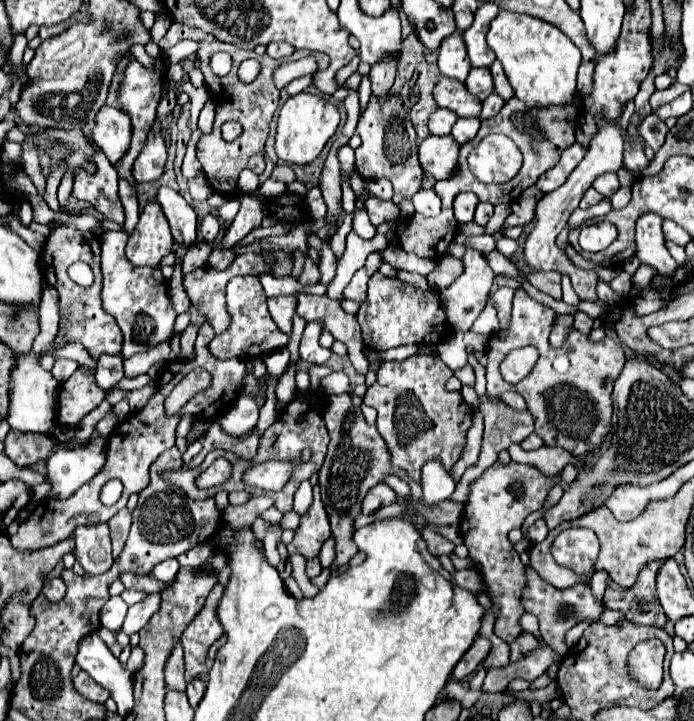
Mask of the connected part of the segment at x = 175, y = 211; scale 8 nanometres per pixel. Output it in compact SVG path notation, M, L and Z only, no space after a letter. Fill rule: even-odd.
M161 186L157 190L157 202L161 204L169 224L175 242L181 246L191 246L197 242L197 216L193 208L185 202L185 198L175 192L173 188Z

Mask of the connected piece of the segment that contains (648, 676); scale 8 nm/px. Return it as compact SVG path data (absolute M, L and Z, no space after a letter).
M661 640L639 642L627 656L629 676L643 688L657 689L663 682L665 646Z

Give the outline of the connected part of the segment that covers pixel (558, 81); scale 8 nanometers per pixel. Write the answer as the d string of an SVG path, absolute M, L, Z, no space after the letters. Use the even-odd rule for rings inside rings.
M499 12L499 16L491 22L491 30L487 34L487 44L495 52L497 60L503 64L503 70L515 90L515 96L525 102L527 108L547 108L547 106L567 106L575 102L577 90L575 90L575 78L577 78L577 68L581 64L581 52L559 32L559 28L535 20L533 16L523 16L523 14L513 14L513 12Z

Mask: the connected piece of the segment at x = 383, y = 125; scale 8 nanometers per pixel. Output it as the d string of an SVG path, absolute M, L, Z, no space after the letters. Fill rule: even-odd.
M371 96L371 102L367 104L357 124L357 134L363 140L361 148L357 148L355 152L357 172L363 174L363 178L389 178L395 190L393 194L395 206L399 206L403 200L413 198L413 194L421 190L421 178L423 178L423 170L417 160L415 128L407 116L409 110L401 104L399 96L391 98L385 96L383 100L375 100L375 96Z

